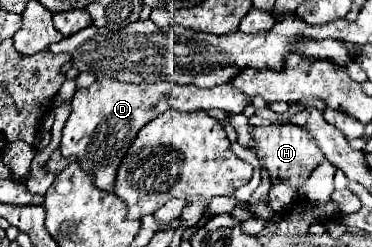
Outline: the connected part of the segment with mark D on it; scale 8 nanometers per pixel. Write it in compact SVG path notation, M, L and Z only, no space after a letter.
M98 78L92 86L80 88L72 100L72 114L64 126L60 150L62 156L76 156L82 170L96 176L96 186L114 192L114 176L118 164L136 134L144 124L160 116L162 112L176 108L180 112L198 112L220 108L230 114L242 114L246 102L246 94L234 90L230 84L214 86L214 88L198 88L198 86L180 86L174 82L156 82L156 84L128 84L110 78Z

